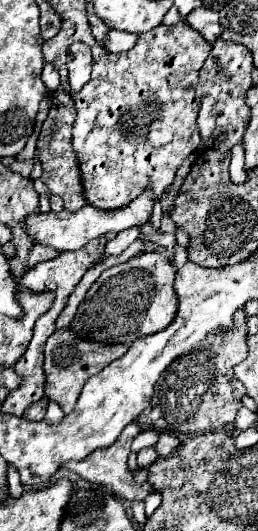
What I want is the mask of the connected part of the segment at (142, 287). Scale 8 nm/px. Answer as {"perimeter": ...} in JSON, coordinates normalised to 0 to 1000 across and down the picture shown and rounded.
{"perimeter":[[[558,475],[465,501],[403,508],[395,520],[349,539],[333,565],[302,576],[271,625],[326,629],[333,640],[388,648],[488,648],[504,652],[558,629],[605,629],[643,618],[682,595],[682,557],[667,546],[674,501],[651,482],[620,475]]]}

